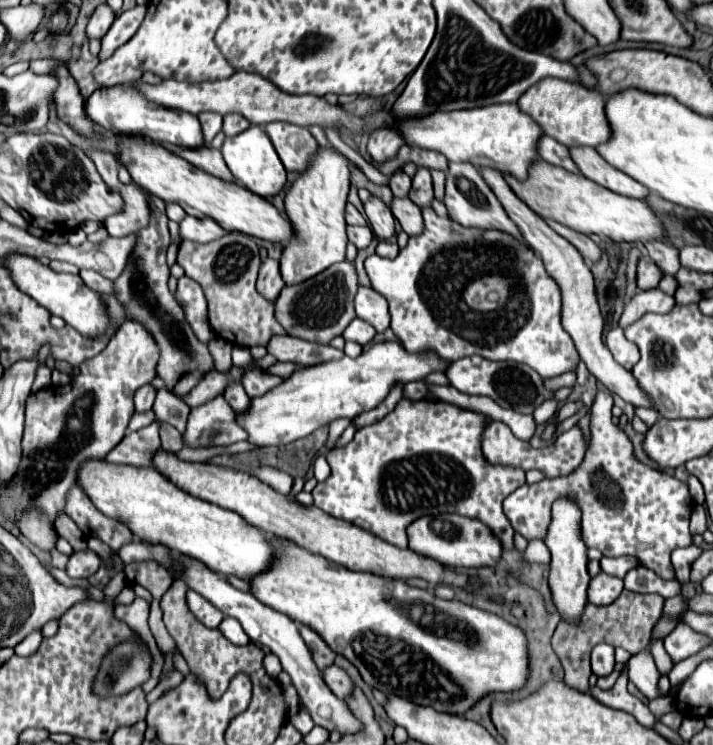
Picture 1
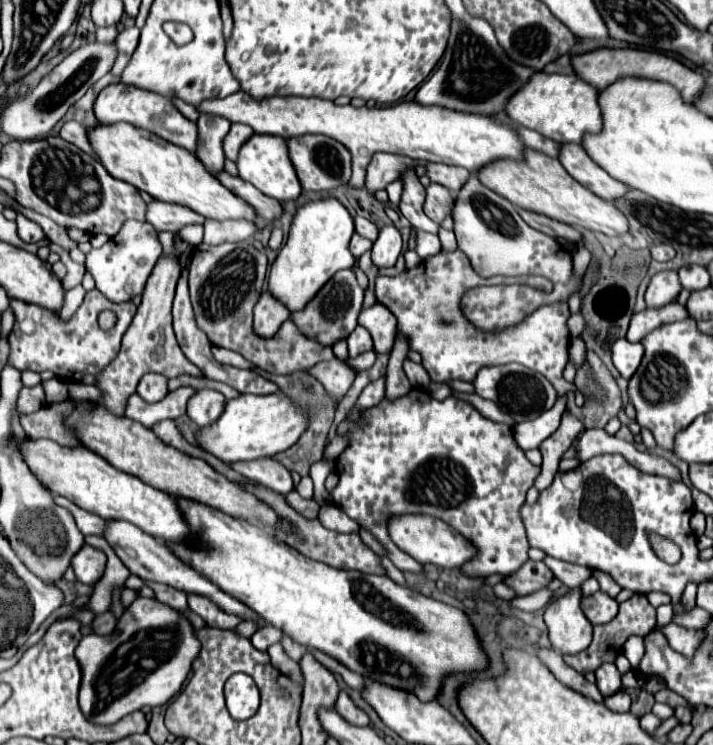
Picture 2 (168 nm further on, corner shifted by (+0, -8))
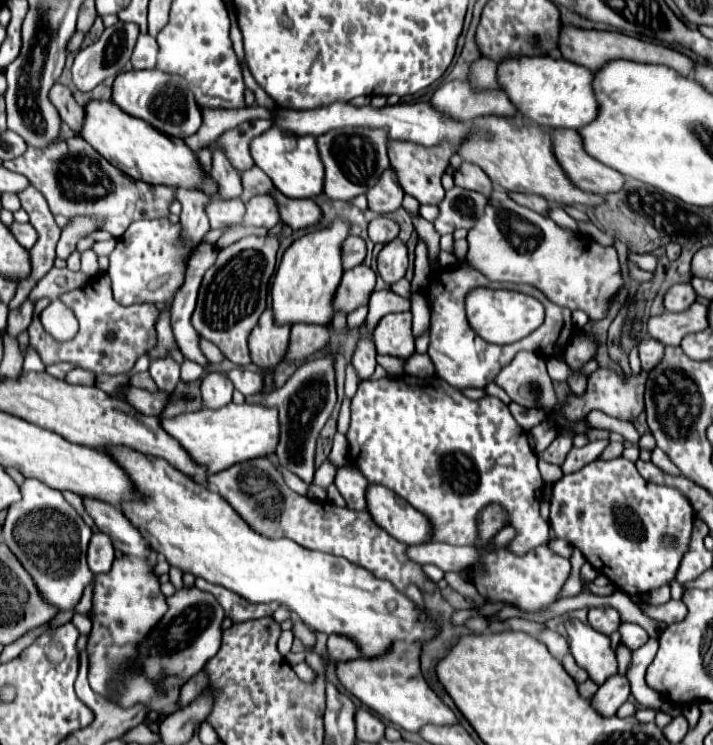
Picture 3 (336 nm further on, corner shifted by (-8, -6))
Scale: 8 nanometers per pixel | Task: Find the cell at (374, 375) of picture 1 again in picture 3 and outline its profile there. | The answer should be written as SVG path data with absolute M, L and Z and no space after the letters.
M228 403L226 407L220 409L200 409L172 419L160 417L160 425L170 437L180 441L180 445L192 457L192 461L206 467L208 473L224 471L240 461L274 455L274 447L280 433L276 409L248 403L244 405Z

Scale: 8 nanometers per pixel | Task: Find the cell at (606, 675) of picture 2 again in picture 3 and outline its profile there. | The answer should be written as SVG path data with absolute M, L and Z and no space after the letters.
M612 675L606 679L604 685L594 693L592 707L606 717L612 717L622 703L626 703L630 697L630 683L622 675Z

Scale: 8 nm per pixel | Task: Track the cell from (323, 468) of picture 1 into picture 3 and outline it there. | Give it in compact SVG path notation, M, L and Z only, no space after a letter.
M348 463L344 467L338 469L336 473L336 487L342 493L346 507L350 509L366 509L366 499L364 499L364 491L368 487L368 479L362 475L362 471L354 465Z

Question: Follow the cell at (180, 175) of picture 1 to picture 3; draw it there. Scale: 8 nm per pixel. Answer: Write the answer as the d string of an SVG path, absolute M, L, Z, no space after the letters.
M94 99L88 103L88 109L84 107L84 111L86 113L80 137L84 137L110 165L128 173L132 179L142 179L152 185L172 185L216 193L214 179L204 175L202 169L198 169L196 155L186 147L182 139L168 137L156 131L150 123L128 115L112 101Z

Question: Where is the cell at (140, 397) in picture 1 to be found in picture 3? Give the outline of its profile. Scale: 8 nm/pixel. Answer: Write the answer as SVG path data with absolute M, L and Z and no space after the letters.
M172 357L152 359L152 363L150 363L150 375L156 381L158 389L174 391L176 383L180 379L180 365Z

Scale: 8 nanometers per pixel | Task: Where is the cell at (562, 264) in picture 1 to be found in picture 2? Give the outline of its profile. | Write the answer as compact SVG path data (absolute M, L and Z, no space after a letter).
M572 313L570 315L570 319L568 319L568 331L570 331L572 337L582 337L588 329L590 327L588 327L588 323L586 323L586 319L584 319L582 313Z

